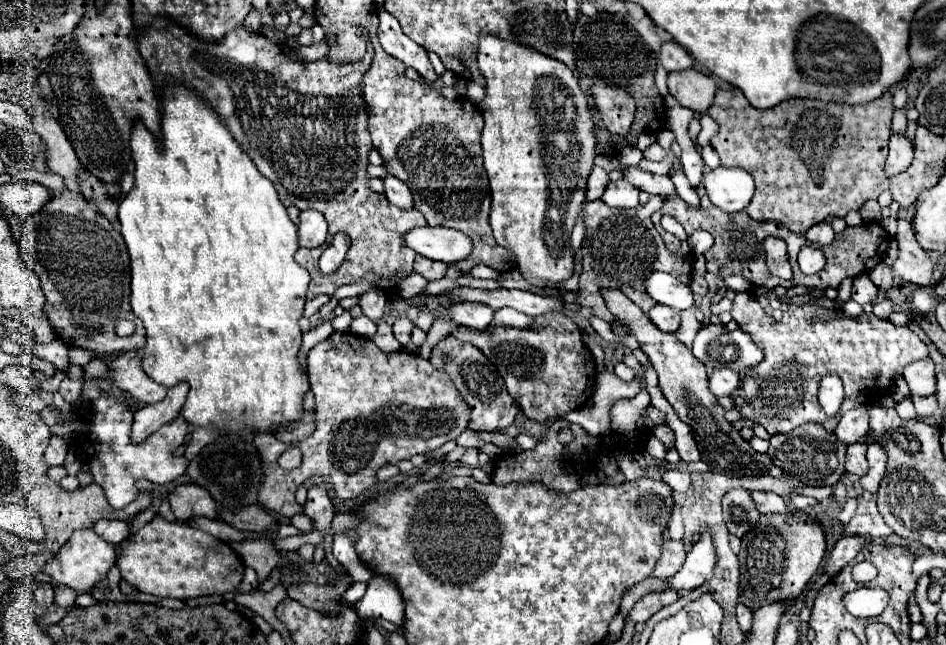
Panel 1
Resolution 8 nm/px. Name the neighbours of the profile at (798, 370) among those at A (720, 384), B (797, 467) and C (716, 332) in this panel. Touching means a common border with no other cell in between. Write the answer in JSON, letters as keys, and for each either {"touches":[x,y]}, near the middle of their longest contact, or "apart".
{"A":{"touches":[737,385]},"B":{"touches":[802,424]},"C":{"touches":[756,347]}}

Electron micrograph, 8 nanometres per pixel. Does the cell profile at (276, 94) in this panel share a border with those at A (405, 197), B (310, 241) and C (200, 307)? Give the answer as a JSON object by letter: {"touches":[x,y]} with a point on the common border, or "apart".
{"A":{"touches":[396,204]},"B":{"touches":[319,212]},"C":{"touches":[231,136]}}

